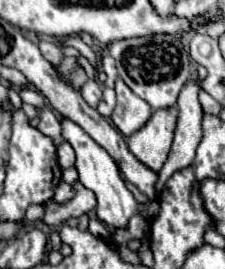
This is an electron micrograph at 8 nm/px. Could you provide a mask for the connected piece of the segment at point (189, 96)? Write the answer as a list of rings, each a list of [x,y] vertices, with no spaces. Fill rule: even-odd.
[[[187,81],[185,87],[181,89],[181,93],[179,93],[179,99],[177,99],[179,121],[177,121],[171,153],[167,157],[167,163],[159,171],[159,187],[175,171],[189,167],[191,161],[195,159],[195,149],[197,149],[197,145],[203,137],[201,135],[203,133],[201,131],[203,109],[201,109],[201,103],[199,103],[197,95],[199,95],[199,85],[195,81]]]

